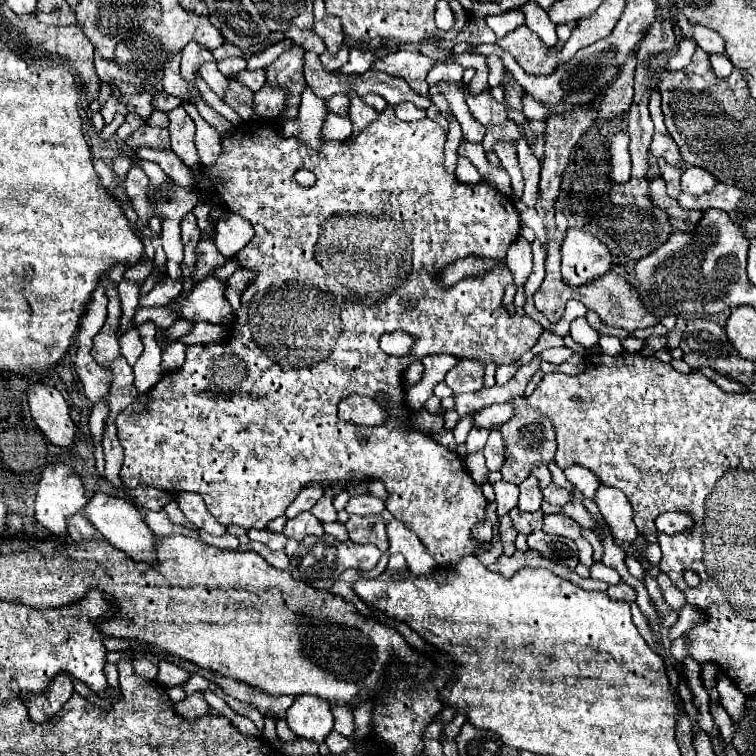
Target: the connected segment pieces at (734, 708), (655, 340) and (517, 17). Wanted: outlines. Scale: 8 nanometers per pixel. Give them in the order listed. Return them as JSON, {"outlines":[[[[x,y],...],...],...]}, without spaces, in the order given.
{"outlines":[[[[717,674],[717,692],[719,692],[719,702],[721,706],[727,710],[727,714],[739,722],[739,718],[743,718],[743,714],[747,714],[747,696],[731,682],[727,680],[723,674]]],[[[649,336],[649,338],[645,340],[645,344],[643,344],[643,348],[641,348],[639,354],[653,356],[657,350],[665,348],[665,344],[667,344],[667,338],[665,338],[665,336]]],[[[513,10],[501,16],[489,16],[485,20],[487,20],[487,26],[497,34],[497,38],[503,38],[505,34],[509,34],[511,30],[515,30],[525,22],[525,14],[521,10]]]]}

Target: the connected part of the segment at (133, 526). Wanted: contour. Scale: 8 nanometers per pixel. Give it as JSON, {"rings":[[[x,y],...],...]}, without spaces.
{"rings":[[[97,492],[97,494],[93,494],[89,498],[89,502],[85,506],[85,518],[97,528],[97,532],[107,542],[111,542],[115,548],[123,550],[129,558],[133,558],[133,560],[145,560],[145,562],[155,560],[155,536],[149,530],[149,526],[145,524],[143,514],[133,506],[131,500]]]}

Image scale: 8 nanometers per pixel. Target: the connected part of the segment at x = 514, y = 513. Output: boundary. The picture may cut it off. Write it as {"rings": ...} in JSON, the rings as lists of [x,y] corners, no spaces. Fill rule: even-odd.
{"rings":[[[513,508],[509,512],[511,520],[513,520],[513,526],[517,532],[521,534],[531,534],[535,530],[541,530],[543,526],[543,512],[537,510],[537,512],[521,512],[517,508]]]}

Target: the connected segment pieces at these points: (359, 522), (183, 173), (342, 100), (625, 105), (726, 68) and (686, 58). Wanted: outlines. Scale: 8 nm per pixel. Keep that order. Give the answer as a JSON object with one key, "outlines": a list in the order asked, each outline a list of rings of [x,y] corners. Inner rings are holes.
{"outlines":[[[[381,514],[375,516],[351,516],[345,524],[349,530],[349,538],[355,544],[375,544],[381,552],[387,552],[387,534],[385,534],[385,522]]],[[[148,146],[138,148],[137,155],[158,164],[176,184],[188,187],[194,184],[193,174],[188,166],[169,148],[158,150]]],[[[335,94],[329,98],[329,112],[347,116],[347,110],[349,110],[349,98],[345,94]]],[[[629,54],[627,62],[623,64],[621,68],[621,74],[619,78],[615,80],[613,86],[609,86],[605,90],[605,96],[603,96],[603,102],[599,104],[599,120],[605,120],[605,118],[611,118],[611,116],[617,116],[617,114],[623,114],[629,110],[631,106],[631,100],[633,100],[633,74],[635,74],[635,54]]],[[[711,54],[709,62],[711,62],[711,68],[717,74],[717,78],[727,78],[733,72],[733,66],[731,66],[731,62],[727,62],[725,54]]],[[[685,36],[677,44],[675,52],[669,56],[669,70],[681,70],[681,68],[685,68],[691,62],[691,56],[693,56],[695,48],[697,48],[697,42],[693,40],[693,36]]]]}

